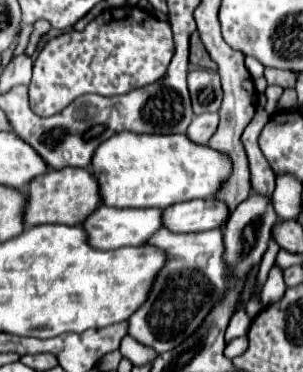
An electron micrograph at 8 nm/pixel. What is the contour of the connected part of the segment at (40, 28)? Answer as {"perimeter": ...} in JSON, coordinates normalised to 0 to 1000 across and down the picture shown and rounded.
{"perimeter":[[[132,54],[109,65],[109,86],[99,97],[92,124],[83,134],[83,145],[102,153],[125,132],[125,118],[142,94],[158,89],[168,78],[165,65],[152,54]]]}

